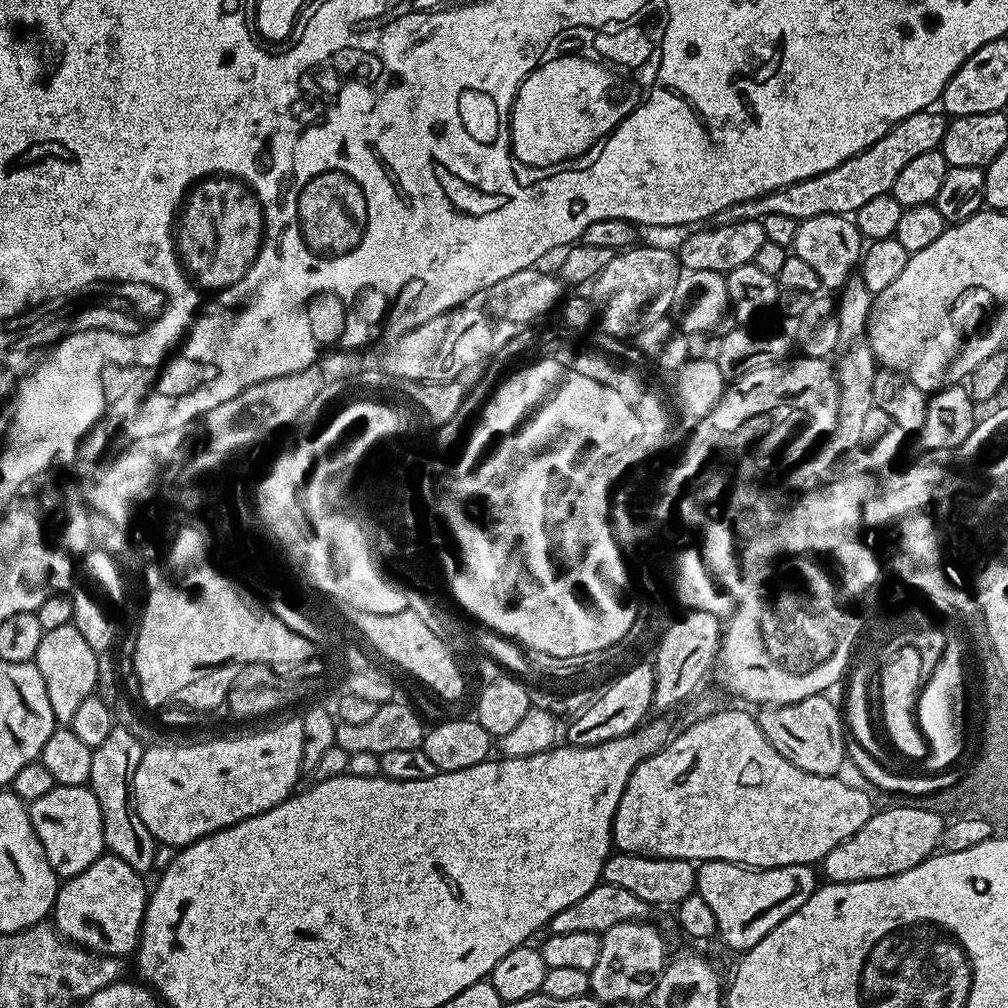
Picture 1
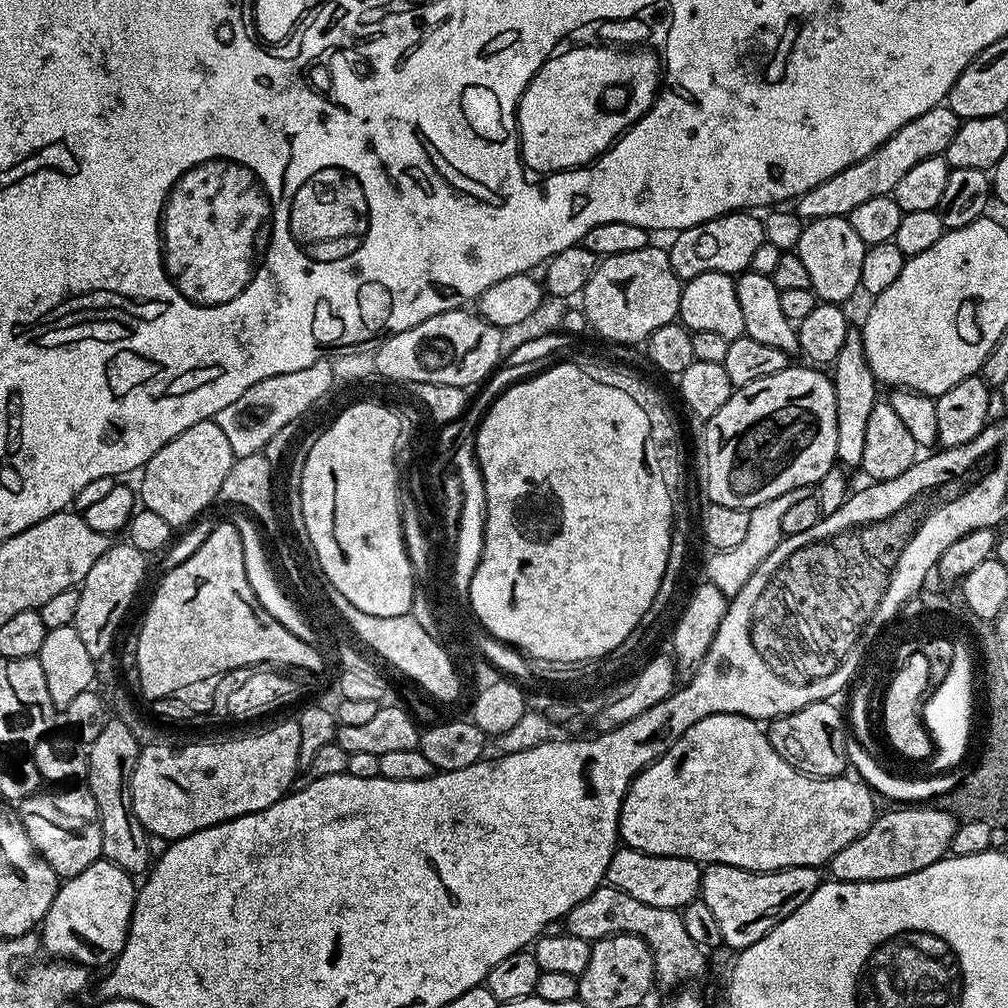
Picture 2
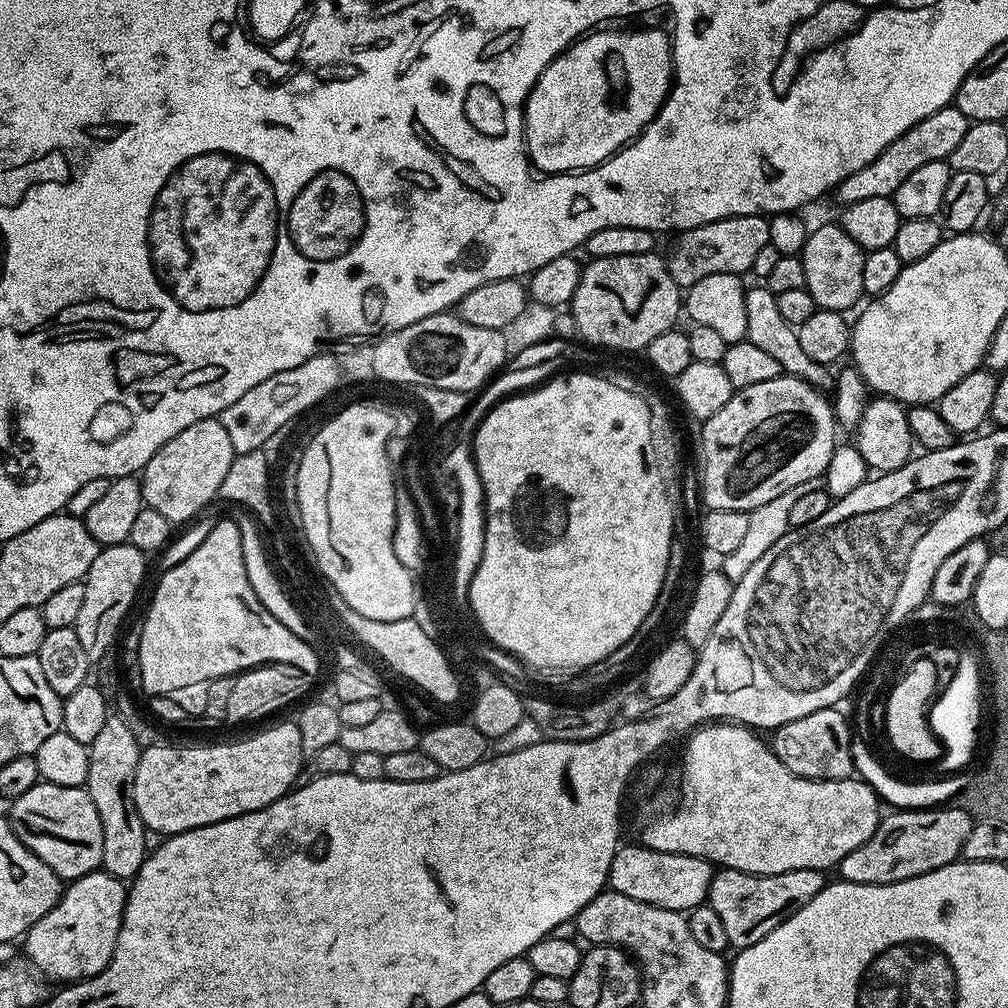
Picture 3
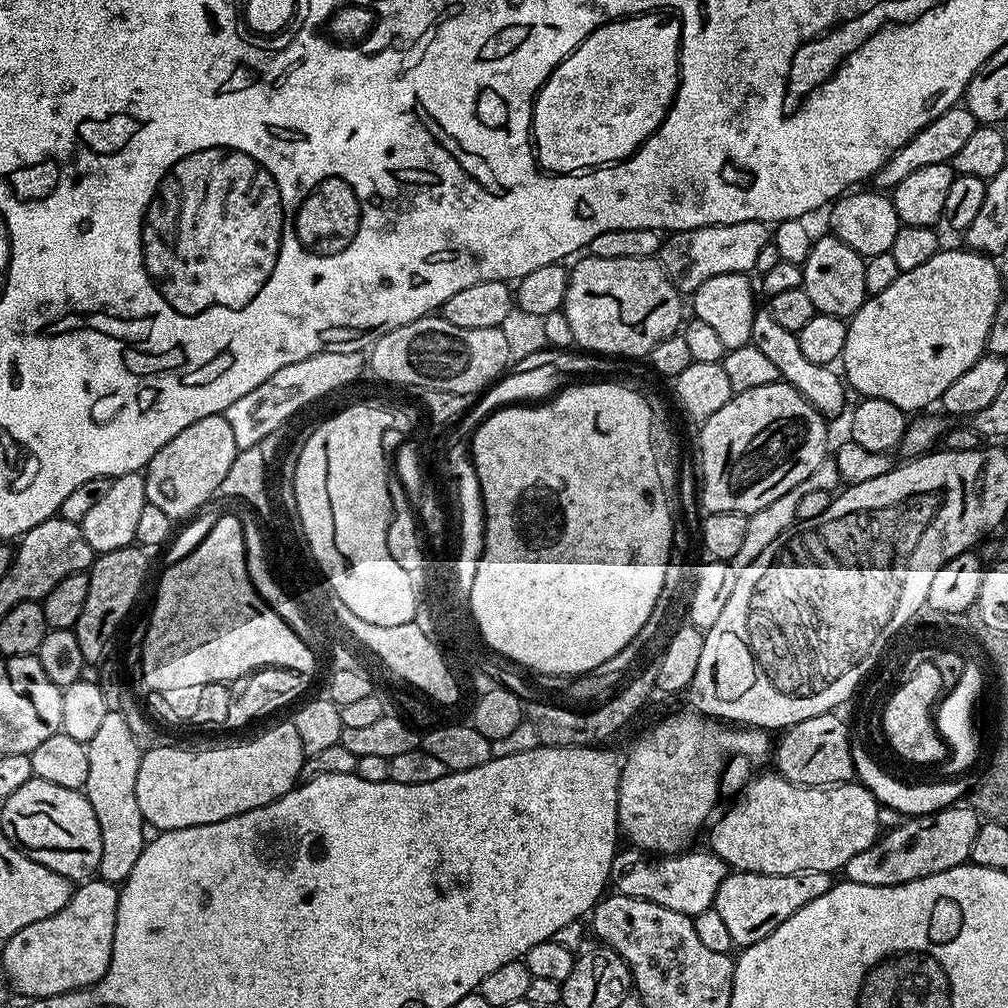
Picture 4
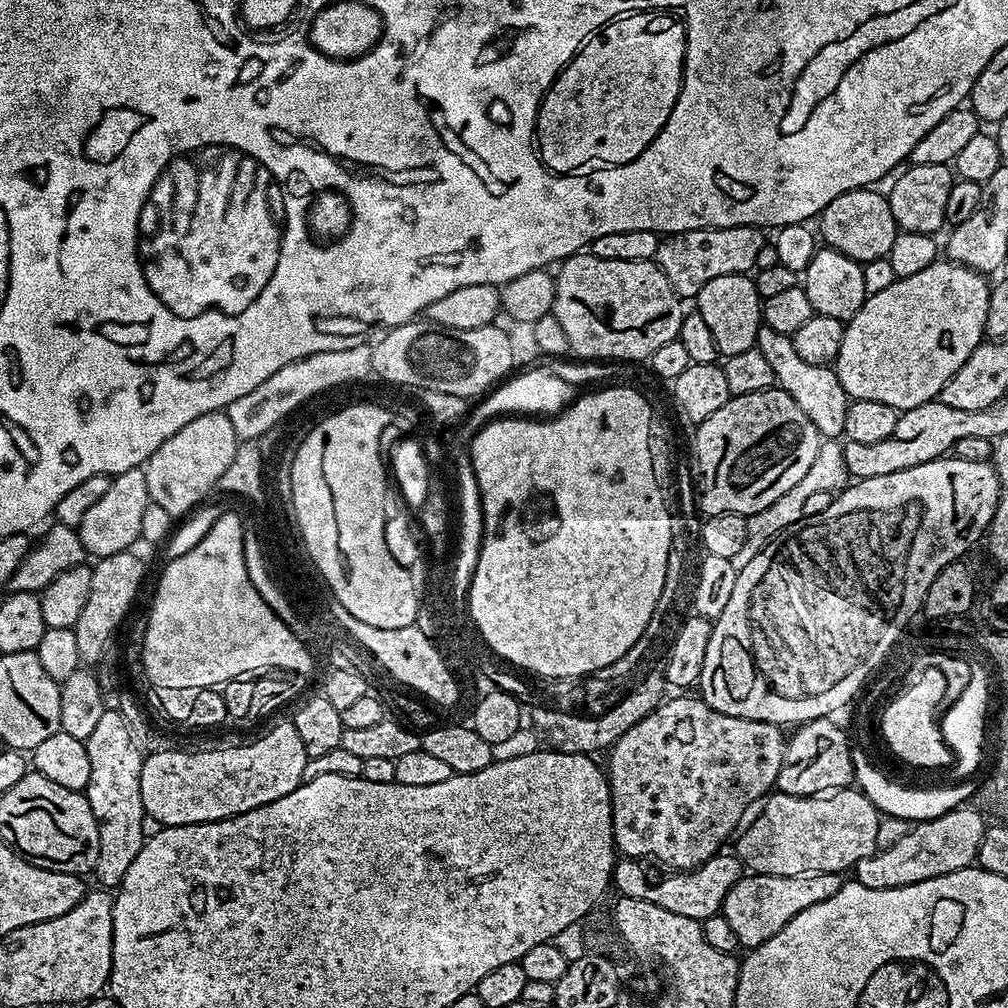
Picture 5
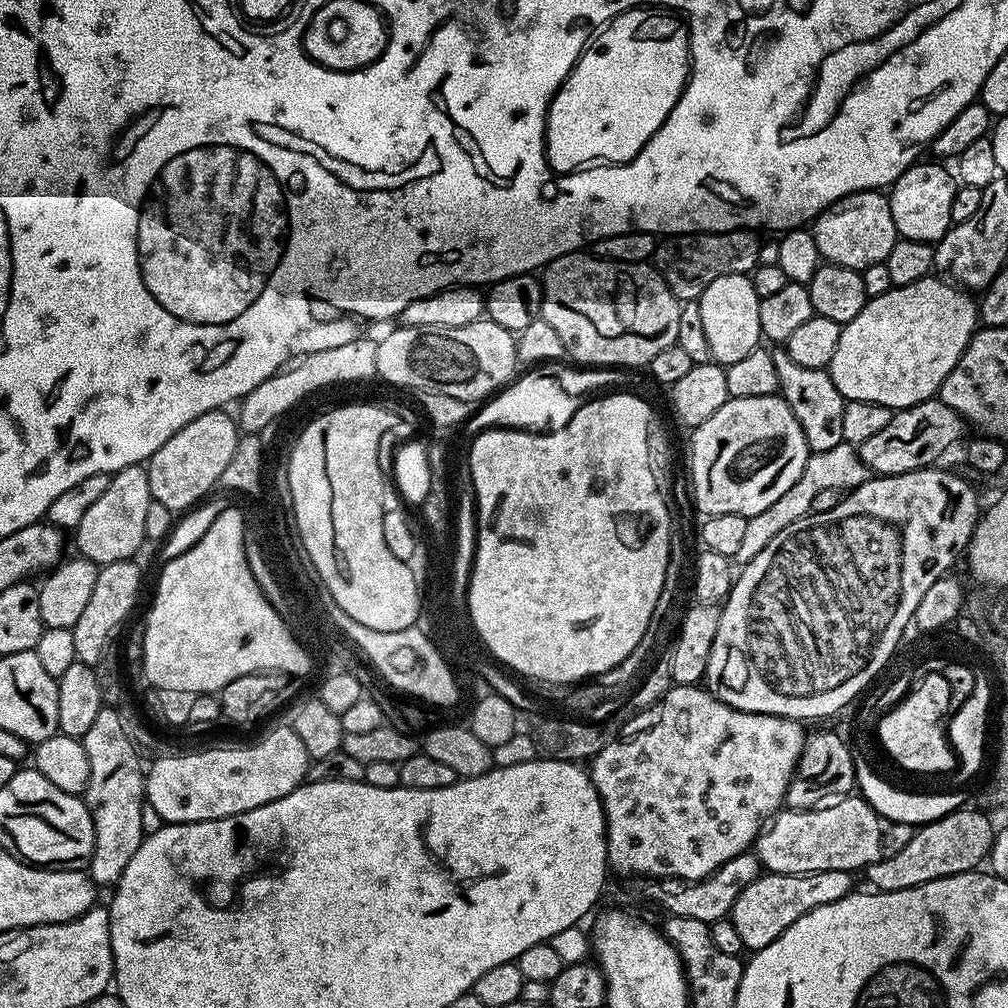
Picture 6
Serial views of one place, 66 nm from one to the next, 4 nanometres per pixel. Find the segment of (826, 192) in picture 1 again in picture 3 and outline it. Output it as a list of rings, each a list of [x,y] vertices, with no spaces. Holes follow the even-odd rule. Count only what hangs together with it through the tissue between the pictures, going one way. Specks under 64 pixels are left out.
[[[954,104],[935,111],[902,134],[901,138],[896,138],[870,165],[856,171],[850,178],[844,179],[834,190],[834,197],[836,196],[844,206],[867,198],[890,198],[894,190],[906,180],[907,175],[919,167],[928,162],[949,159],[960,145],[970,125],[971,121],[968,121]]]

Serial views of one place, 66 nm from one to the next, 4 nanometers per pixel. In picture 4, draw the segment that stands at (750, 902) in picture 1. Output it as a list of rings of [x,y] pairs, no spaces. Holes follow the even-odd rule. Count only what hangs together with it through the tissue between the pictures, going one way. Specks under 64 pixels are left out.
[[[732,870],[722,886],[718,886],[714,907],[722,917],[733,945],[745,949],[762,942],[762,938],[778,930],[786,918],[802,910],[802,906],[814,902],[814,898],[822,898],[822,894],[831,890],[833,883],[833,873],[822,870],[806,870],[798,874],[758,874]]]

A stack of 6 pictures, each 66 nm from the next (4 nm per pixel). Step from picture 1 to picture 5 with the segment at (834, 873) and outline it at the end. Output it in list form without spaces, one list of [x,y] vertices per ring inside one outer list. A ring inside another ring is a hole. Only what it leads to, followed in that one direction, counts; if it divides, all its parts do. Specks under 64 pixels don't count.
[[[961,806],[942,814],[933,820],[922,820],[911,825],[909,832],[904,832],[889,848],[881,847],[874,854],[862,858],[854,869],[855,883],[870,886],[870,890],[886,890],[898,886],[910,886],[914,882],[926,882],[930,878],[938,878],[942,874],[960,872],[963,868],[970,868],[976,864],[978,846],[984,837],[986,821],[981,813],[972,806]]]

